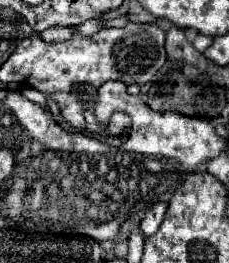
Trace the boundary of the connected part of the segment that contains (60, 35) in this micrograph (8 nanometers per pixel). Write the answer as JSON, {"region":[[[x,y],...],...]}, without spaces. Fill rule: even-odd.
{"region":[[[49,27],[47,31],[43,33],[37,33],[43,41],[47,43],[57,43],[57,41],[67,41],[71,39],[73,35],[77,35],[77,29],[75,27]]]}

